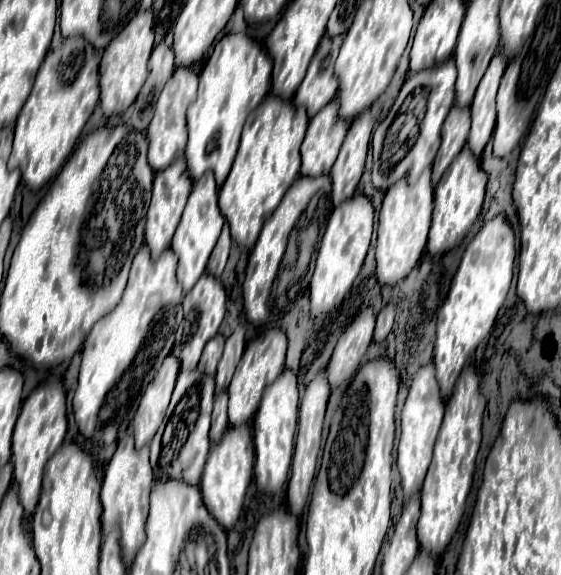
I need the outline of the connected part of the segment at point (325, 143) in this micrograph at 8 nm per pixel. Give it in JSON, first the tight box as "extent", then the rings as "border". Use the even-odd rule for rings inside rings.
{"extent":[301,101,349,177],"border":[[[331,101],[331,105],[325,105],[315,117],[311,117],[301,145],[301,175],[317,177],[329,173],[333,167],[349,127],[343,125],[343,121],[335,121],[335,113],[339,113],[339,105],[337,101]]]}

